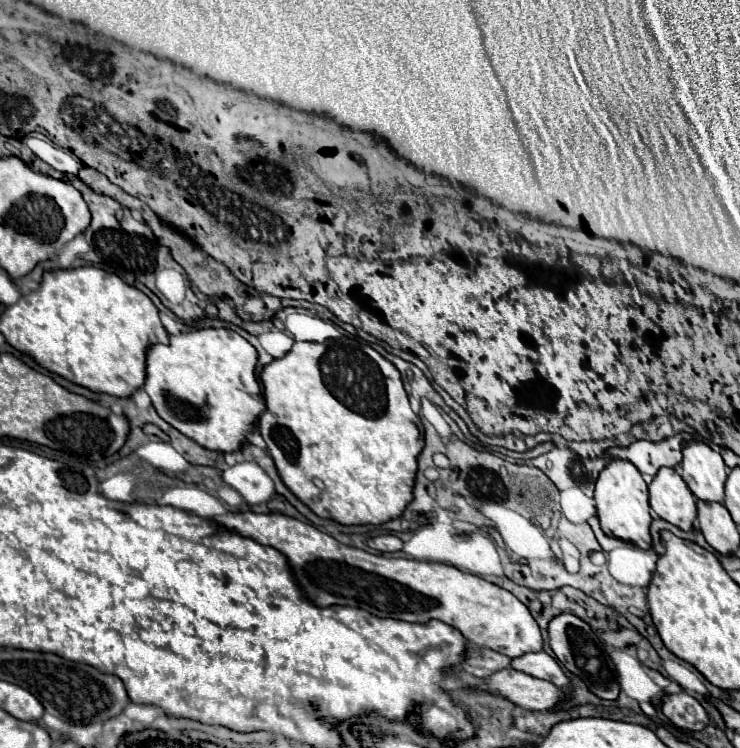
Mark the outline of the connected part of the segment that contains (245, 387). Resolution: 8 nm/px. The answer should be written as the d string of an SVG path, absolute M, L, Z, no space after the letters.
M192 329L180 335L170 335L168 345L154 345L146 359L146 383L144 391L150 395L158 415L176 427L180 433L200 443L204 449L218 453L234 453L240 443L246 443L248 435L256 429L258 417L266 411L260 383L256 379L256 349L232 329Z

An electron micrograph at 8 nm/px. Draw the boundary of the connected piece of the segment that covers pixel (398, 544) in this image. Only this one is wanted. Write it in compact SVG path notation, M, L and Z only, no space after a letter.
M380 535L380 537L374 537L368 541L368 547L370 549L376 549L380 553L396 553L396 551L402 551L402 541L396 537L396 535Z

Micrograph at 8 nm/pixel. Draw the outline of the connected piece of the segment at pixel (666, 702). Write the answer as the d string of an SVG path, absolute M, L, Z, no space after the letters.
M676 693L676 695L662 695L662 713L684 731L702 731L708 725L708 715L700 701L696 701L688 693Z

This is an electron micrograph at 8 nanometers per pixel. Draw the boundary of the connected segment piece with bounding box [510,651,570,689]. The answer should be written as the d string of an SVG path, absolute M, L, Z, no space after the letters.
M544 651L516 657L516 659L512 659L510 667L516 669L516 671L524 671L524 673L536 677L536 679L550 681L550 683L554 683L554 685L560 687L560 689L570 687L570 681L568 681L568 677L564 675L562 667L556 663L554 657L550 657L550 655L544 653Z

